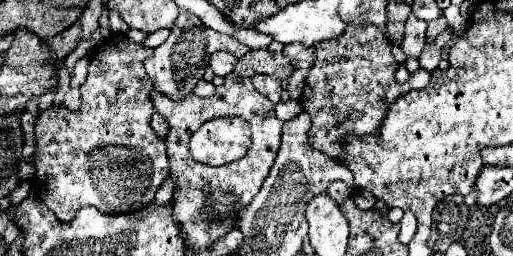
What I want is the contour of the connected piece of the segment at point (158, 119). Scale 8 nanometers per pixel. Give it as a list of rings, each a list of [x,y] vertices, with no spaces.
[[[155,114],[155,116],[153,116],[153,122],[151,122],[151,126],[153,126],[153,130],[157,132],[157,136],[159,136],[161,140],[165,140],[165,138],[167,138],[169,124],[167,124],[167,120],[165,120],[161,114]]]

